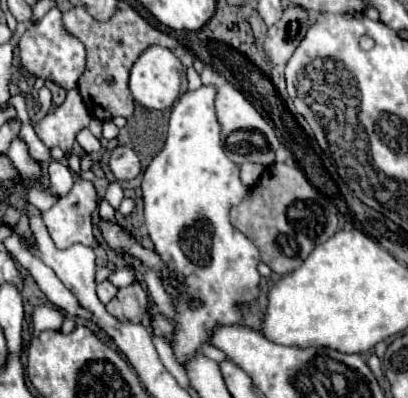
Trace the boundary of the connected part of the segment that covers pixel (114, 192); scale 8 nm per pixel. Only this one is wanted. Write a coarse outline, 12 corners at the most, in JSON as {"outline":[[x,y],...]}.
{"outline":[[117,182],[107,186],[105,200],[119,208],[123,190]]}

